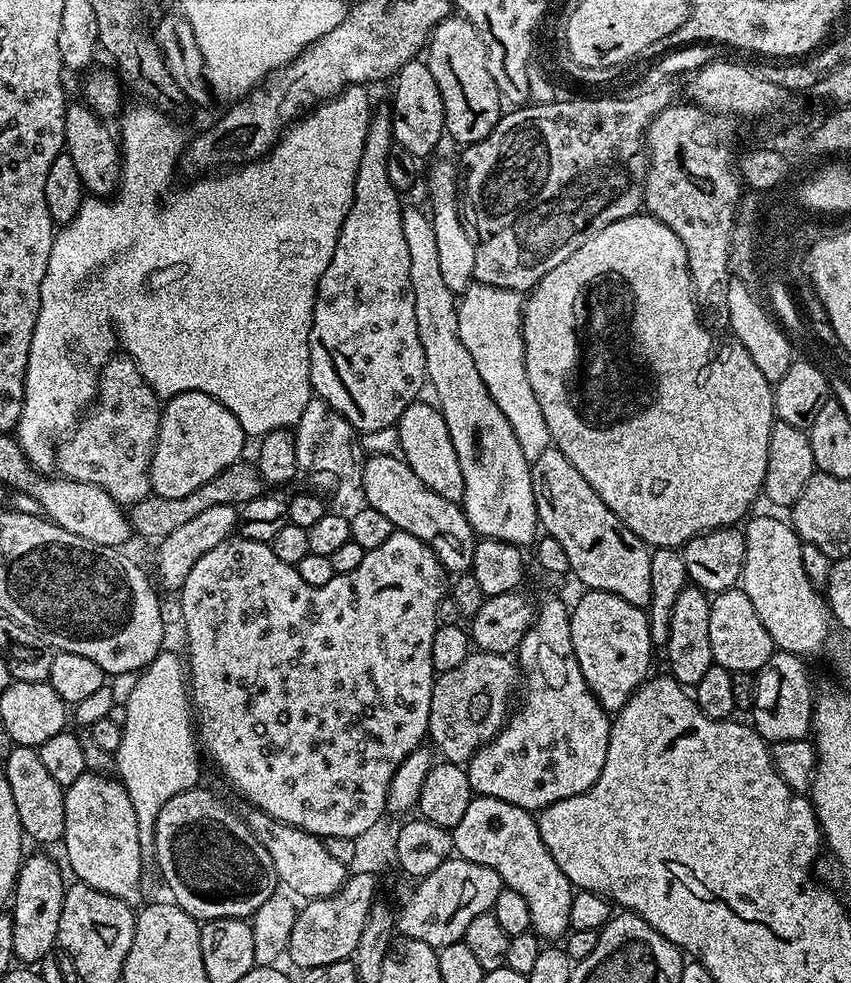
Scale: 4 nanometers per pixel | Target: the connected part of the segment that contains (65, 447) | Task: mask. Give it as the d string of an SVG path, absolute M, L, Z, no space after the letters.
M113 355L103 365L94 407L59 441L55 462L58 472L60 468L59 475L105 488L121 506L137 504L152 492L148 471L156 448L161 411L161 397L144 381L131 356Z

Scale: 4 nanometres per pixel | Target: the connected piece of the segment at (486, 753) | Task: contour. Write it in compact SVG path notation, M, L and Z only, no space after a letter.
M556 596L538 600L532 625L526 630L518 649L518 672L522 677L520 709L508 717L504 729L478 749L466 765L470 786L476 796L498 798L533 814L548 808L562 798L570 798L590 790L606 766L606 746L612 733L609 713L594 698L582 670L574 658L574 642L570 642L570 608Z

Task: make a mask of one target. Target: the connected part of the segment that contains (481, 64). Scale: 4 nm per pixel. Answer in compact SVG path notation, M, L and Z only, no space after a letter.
M449 14L429 36L426 45L426 63L430 74L434 74L434 82L438 82L438 94L442 94L444 131L454 135L463 146L486 138L502 115L502 97L498 86L494 86L494 78L490 78L484 41L471 22L459 14Z

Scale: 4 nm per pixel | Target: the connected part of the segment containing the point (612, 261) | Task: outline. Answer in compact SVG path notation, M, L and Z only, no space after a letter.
M647 214L627 216L618 222L610 222L610 226L606 226L606 230L598 230L598 234L594 234L594 238L586 238L586 242L582 242L582 246L578 246L578 250L574 250L574 254L570 254L570 258L566 258L566 262L554 266L554 270L550 270L550 274L543 276L532 287L524 301L524 321L520 333L524 339L526 378L530 378L530 387L534 389L534 398L538 398L538 406L542 406L542 418L546 418L549 441L555 448L562 450L562 454L566 454L566 458L570 458L570 466L574 466L574 470L578 470L578 474L582 474L582 478L586 478L586 482L590 482L590 486L594 486L594 494L598 494L598 498L602 498L602 502L606 502L606 506L610 510L614 510L614 514L624 523L624 526L634 530L634 534L638 534L638 538L642 538L642 542L652 550L658 548L680 550L683 549L686 542L690 542L703 532L713 532L715 528L730 528L739 525L749 515L748 507L755 502L756 496L758 500L761 495L766 478L766 458L770 454L770 430L776 420L776 407L772 397L774 385L764 377L762 370L758 370L754 358L750 358L750 354L746 351L746 346L742 346L742 342L738 342L735 338L727 338L728 340L721 342L719 348L715 338L712 337L711 330L700 321L700 316L702 317L701 309L696 303L695 294L692 293L692 279L688 269L686 246L682 246L678 234L674 234L674 230L670 230L670 226L666 226L661 220L655 220L654 217Z

